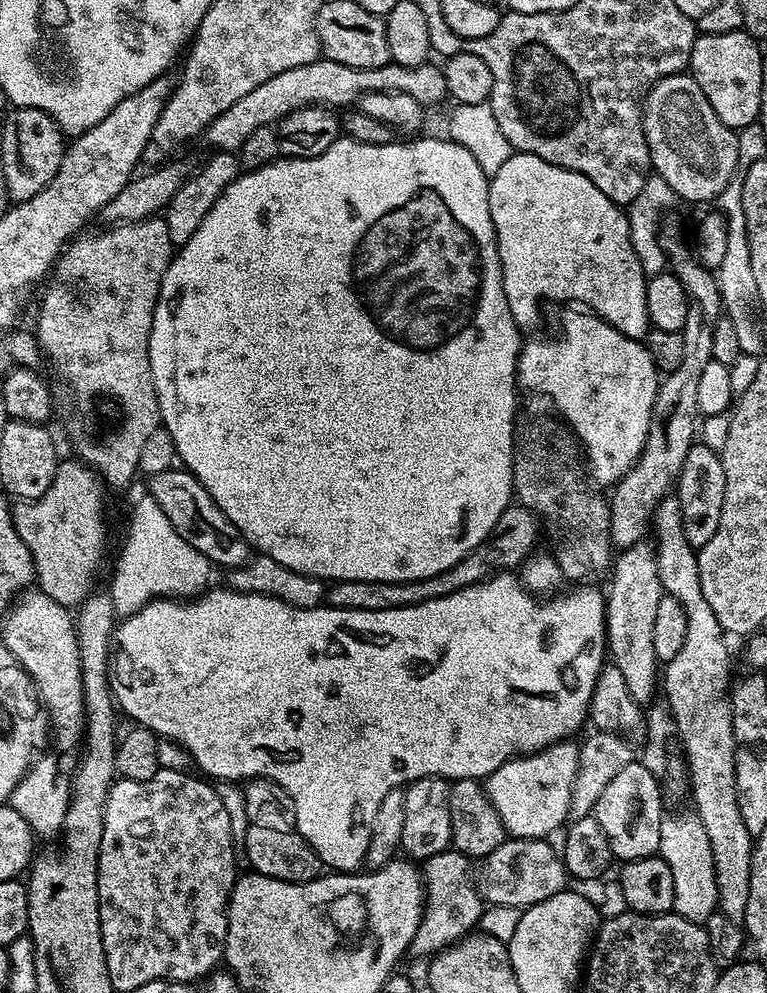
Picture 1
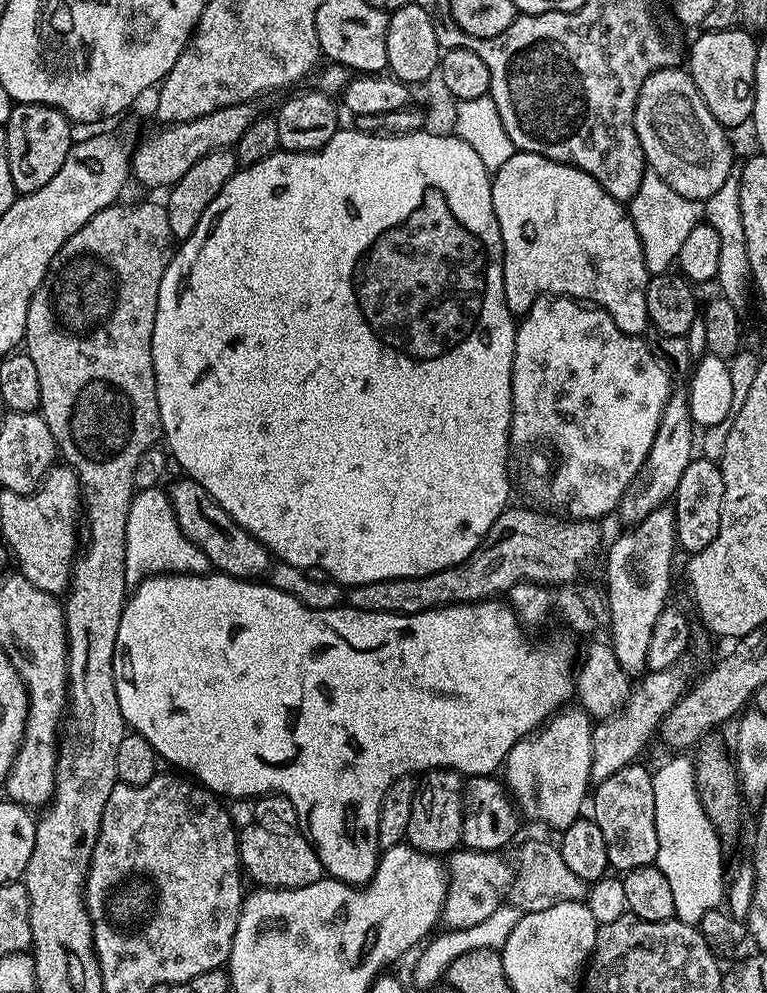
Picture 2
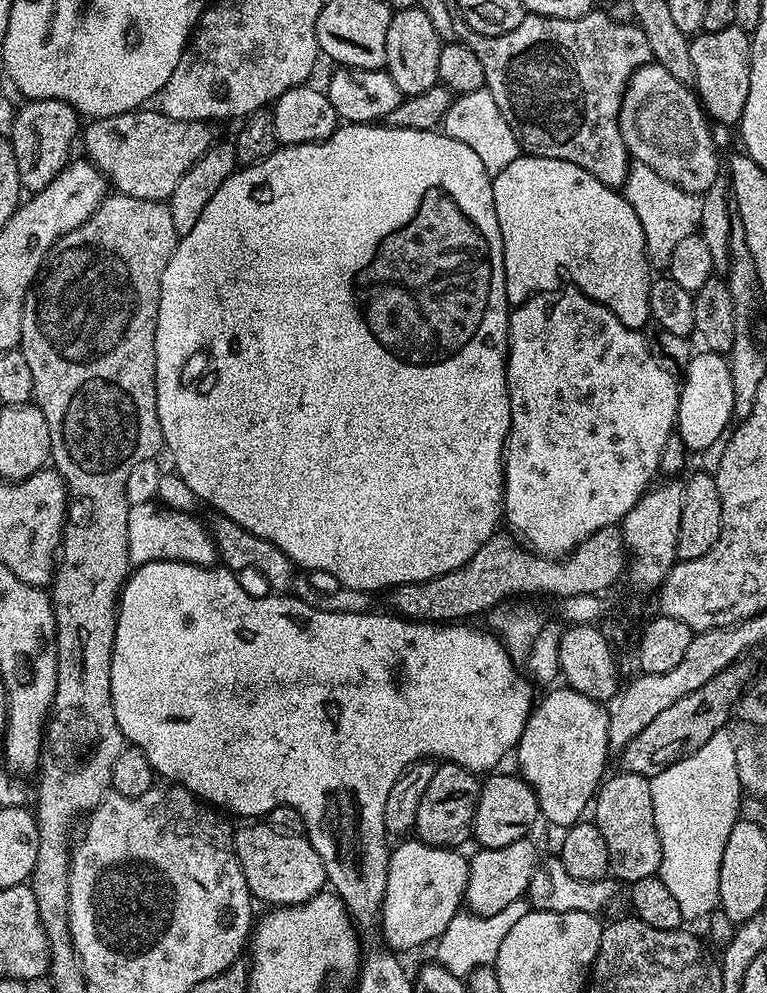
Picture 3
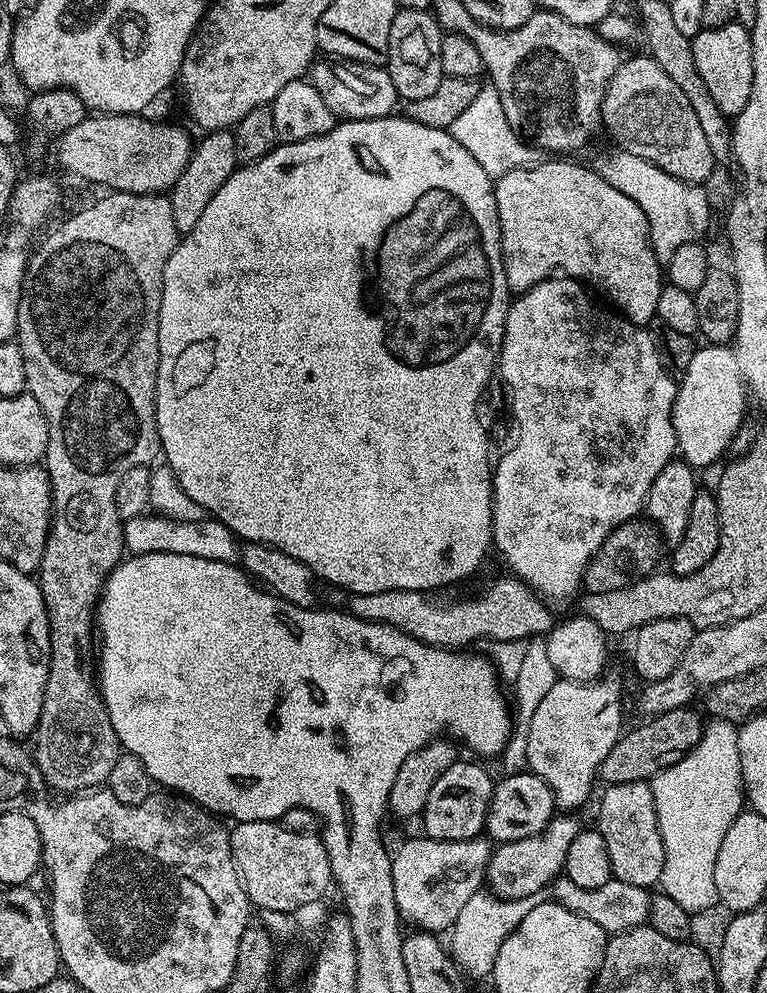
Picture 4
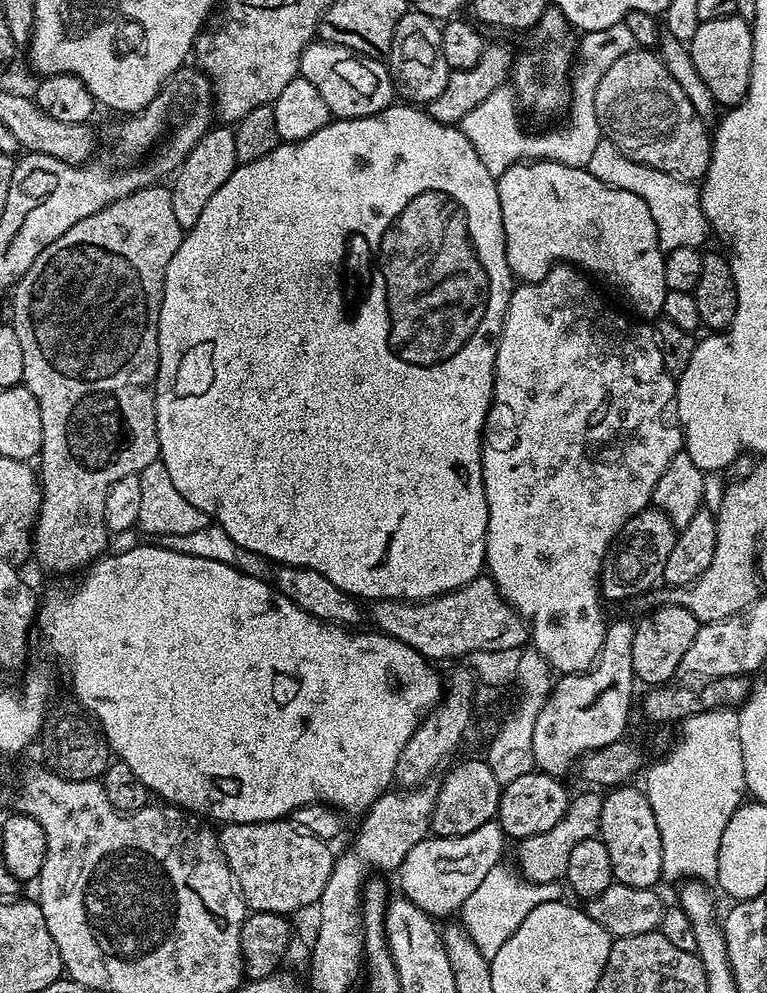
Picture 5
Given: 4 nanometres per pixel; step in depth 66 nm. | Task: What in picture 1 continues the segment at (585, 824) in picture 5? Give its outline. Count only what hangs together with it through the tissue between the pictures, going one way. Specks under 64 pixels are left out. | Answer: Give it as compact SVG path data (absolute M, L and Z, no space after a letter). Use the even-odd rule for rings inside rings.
M458 851L439 852L431 856L429 860L423 861L422 879L424 913L412 939L410 952L411 955L416 955L413 956L416 958L430 958L469 935L479 925L480 917L486 911L486 904L480 899L480 893L476 891L469 857Z

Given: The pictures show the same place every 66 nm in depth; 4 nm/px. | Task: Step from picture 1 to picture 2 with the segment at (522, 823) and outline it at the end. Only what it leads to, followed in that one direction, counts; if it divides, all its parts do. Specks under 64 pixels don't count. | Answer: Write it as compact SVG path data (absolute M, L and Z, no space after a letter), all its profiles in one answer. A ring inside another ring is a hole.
M568 706L544 721L531 736L523 736L508 752L503 783L517 809L525 817L548 828L563 830L581 819L592 784L594 721L583 708Z

